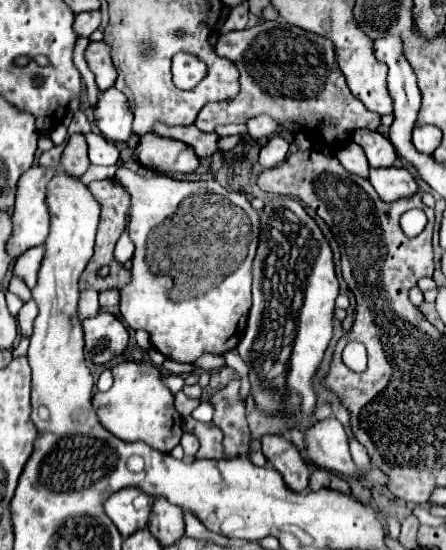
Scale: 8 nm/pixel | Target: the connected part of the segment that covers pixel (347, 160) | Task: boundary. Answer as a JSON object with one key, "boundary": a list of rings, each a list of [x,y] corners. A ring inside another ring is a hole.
{"boundary":[[[346,141],[344,145],[338,147],[336,157],[340,159],[340,163],[344,165],[346,171],[358,175],[358,177],[366,177],[368,175],[368,161],[364,159],[364,151],[360,151],[360,147],[352,141]]]}

